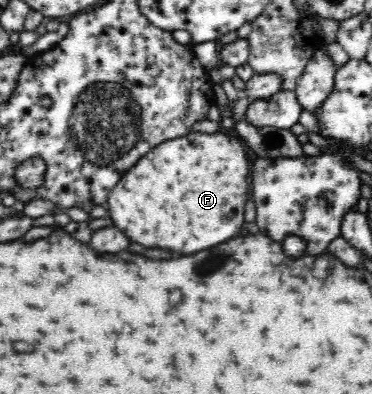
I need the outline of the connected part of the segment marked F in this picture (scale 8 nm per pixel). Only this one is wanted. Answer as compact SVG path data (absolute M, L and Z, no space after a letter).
M203 128L192 130L181 138L171 138L145 154L111 190L107 210L113 224L133 242L147 248L165 248L177 254L193 254L225 242L245 224L245 204L251 194L249 160L245 146L238 138L221 132L207 134Z

